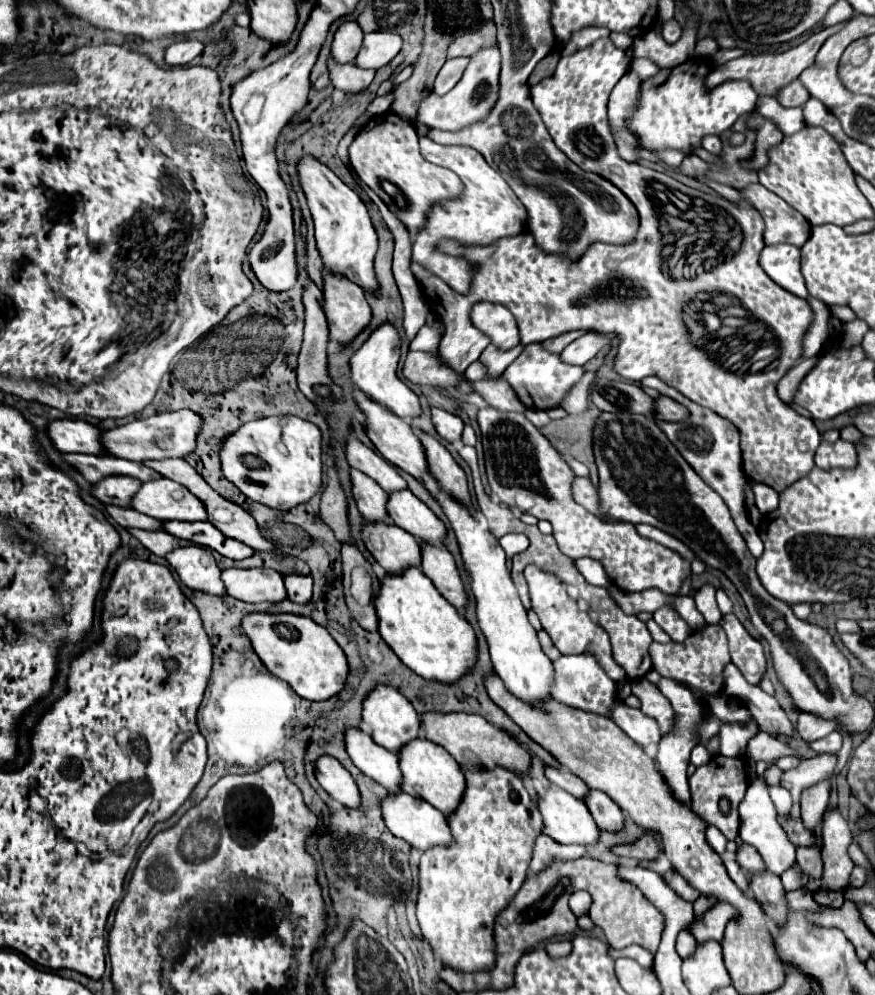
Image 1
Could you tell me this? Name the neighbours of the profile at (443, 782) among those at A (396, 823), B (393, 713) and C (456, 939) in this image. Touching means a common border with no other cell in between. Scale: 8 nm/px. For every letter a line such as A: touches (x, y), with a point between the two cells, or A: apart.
A: touches (426, 801)
B: touches (408, 742)
C: touches (462, 794)

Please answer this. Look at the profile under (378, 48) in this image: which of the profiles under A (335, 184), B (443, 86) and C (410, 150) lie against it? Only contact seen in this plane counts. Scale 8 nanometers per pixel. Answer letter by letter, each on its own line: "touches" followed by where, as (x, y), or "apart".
A: apart
B: apart
C: apart

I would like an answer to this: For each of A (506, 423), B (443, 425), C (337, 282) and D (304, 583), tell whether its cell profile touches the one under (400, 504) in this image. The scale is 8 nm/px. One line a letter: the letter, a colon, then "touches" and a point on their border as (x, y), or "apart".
A: apart
B: apart
C: apart
D: apart

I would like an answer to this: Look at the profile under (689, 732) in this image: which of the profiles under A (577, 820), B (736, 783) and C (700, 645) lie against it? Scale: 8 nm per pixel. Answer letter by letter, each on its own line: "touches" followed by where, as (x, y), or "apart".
A: apart
B: touches (689, 789)
C: touches (685, 686)

